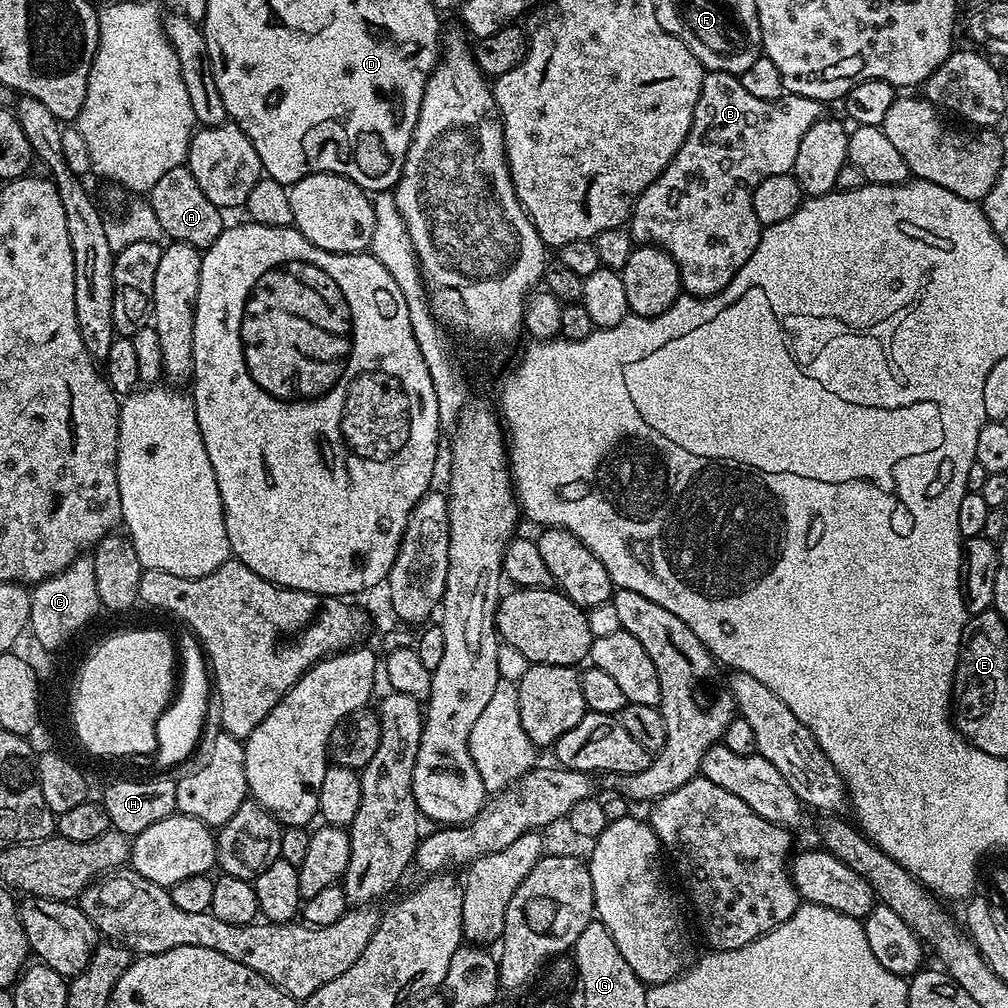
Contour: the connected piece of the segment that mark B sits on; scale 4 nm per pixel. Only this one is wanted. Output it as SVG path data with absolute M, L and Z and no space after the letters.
M705 71L702 90L698 94L698 102L694 106L694 118L690 122L690 130L686 134L678 154L674 154L674 158L666 166L666 170L662 170L660 177L638 197L636 205L632 207L630 231L633 241L637 245L655 244L658 248L665 248L672 255L674 262L678 266L680 283L687 295L699 298L718 294L734 278L734 274L738 274L738 270L742 270L742 266L746 266L750 254L754 254L754 250L760 241L762 226L754 214L754 202L752 201L754 190L762 181L774 174L791 173L794 166L794 158L798 158L798 142L802 142L802 134L806 134L806 130L810 130L810 126L814 121L821 119L825 115L824 108L825 105L821 101L814 98L806 98L805 96L785 94L777 100L754 98L743 88L740 77L731 76L729 72Z

